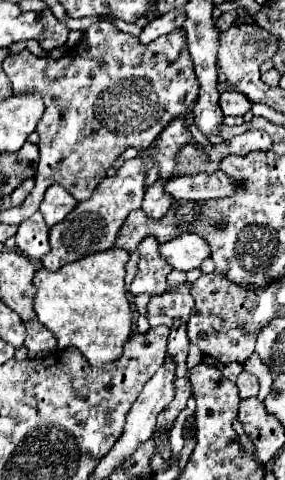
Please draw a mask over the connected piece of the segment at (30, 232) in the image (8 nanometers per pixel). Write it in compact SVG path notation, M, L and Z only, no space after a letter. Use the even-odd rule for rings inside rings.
M36 211L32 217L20 223L18 233L16 233L16 247L24 257L36 263L50 251L48 227L40 211Z

